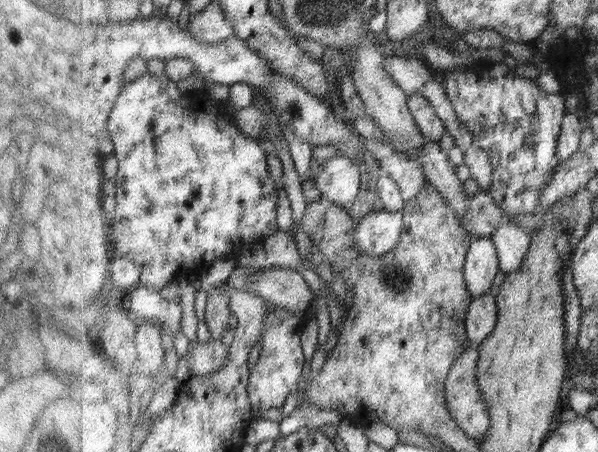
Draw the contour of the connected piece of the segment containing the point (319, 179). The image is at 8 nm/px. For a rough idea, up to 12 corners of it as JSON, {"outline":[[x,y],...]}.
{"outline":[[334,155],[312,182],[349,210],[361,190],[361,167]]}

